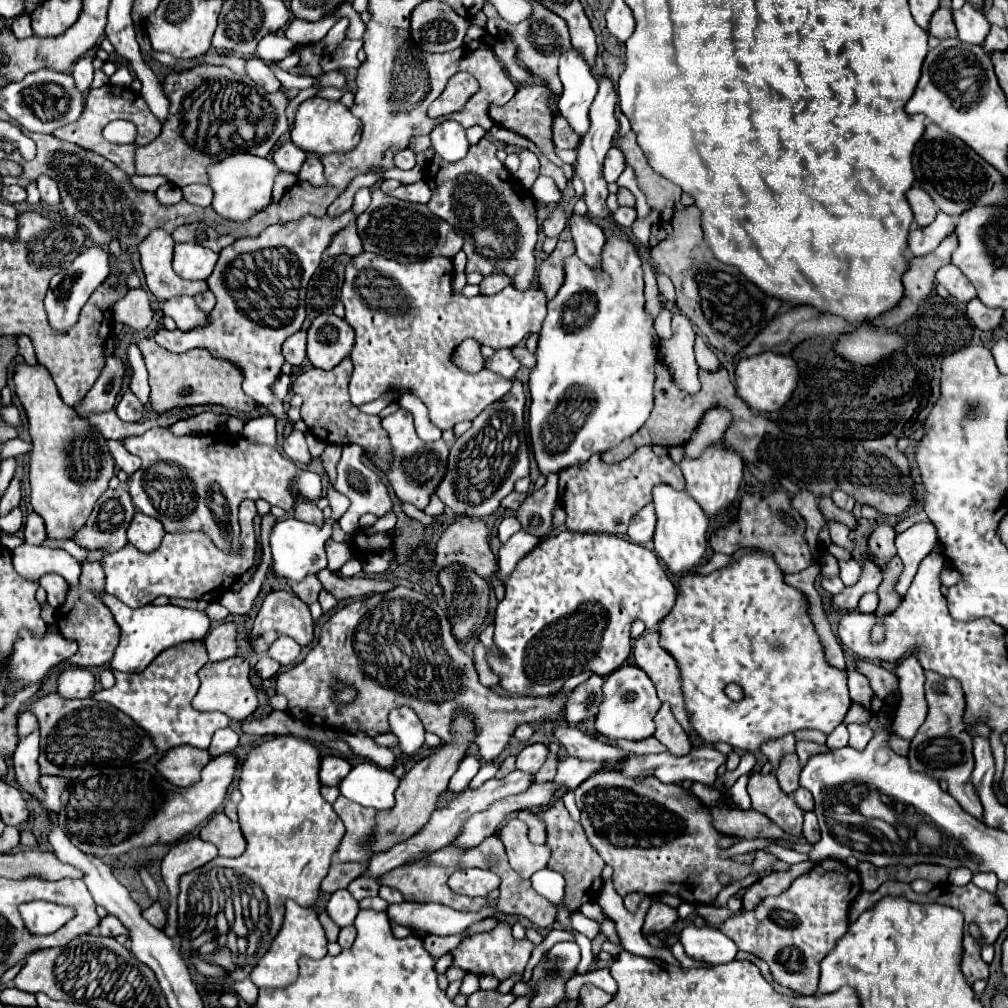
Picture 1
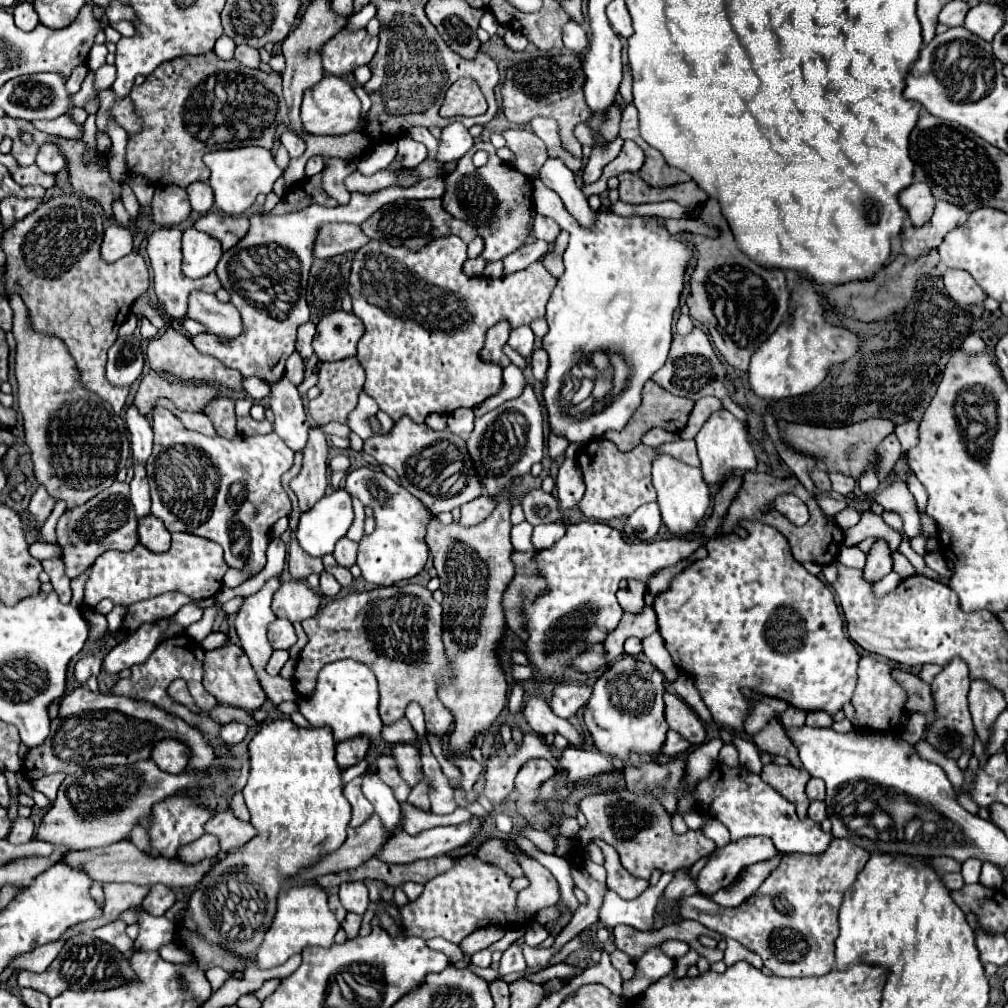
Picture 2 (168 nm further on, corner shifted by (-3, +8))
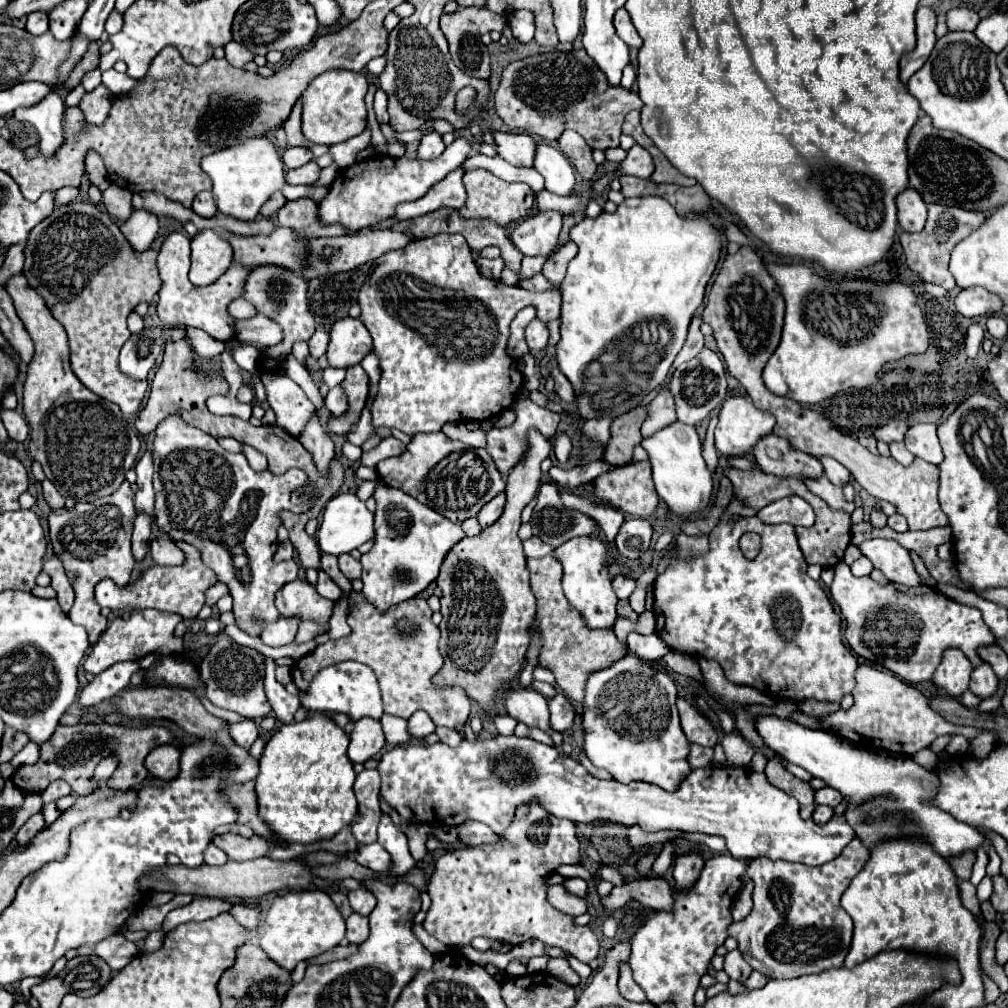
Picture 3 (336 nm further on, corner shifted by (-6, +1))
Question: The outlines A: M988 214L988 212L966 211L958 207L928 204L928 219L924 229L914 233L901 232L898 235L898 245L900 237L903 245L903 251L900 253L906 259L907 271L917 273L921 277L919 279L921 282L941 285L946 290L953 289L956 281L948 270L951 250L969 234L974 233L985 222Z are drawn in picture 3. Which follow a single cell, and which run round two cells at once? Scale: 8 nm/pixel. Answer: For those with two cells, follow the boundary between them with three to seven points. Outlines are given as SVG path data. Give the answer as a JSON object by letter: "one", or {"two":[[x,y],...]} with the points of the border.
{"A":"one"}

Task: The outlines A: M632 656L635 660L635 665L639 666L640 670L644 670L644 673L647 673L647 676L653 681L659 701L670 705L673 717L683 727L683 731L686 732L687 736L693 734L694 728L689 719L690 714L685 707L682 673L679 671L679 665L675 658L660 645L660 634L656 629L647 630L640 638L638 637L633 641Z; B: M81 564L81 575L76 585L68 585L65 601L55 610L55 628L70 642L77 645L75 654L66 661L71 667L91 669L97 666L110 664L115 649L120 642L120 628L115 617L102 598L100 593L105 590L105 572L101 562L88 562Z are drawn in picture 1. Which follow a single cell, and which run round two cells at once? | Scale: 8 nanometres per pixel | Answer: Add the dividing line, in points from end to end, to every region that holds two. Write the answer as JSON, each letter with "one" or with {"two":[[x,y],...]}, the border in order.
{"A":"one","B":"one"}

